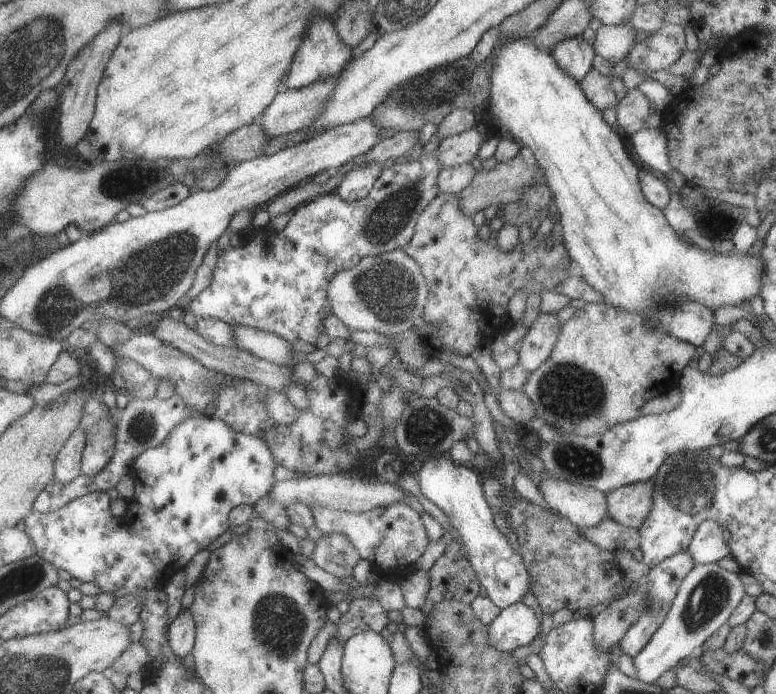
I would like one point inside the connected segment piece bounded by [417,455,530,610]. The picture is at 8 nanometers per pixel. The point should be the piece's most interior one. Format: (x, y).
(455, 489)

